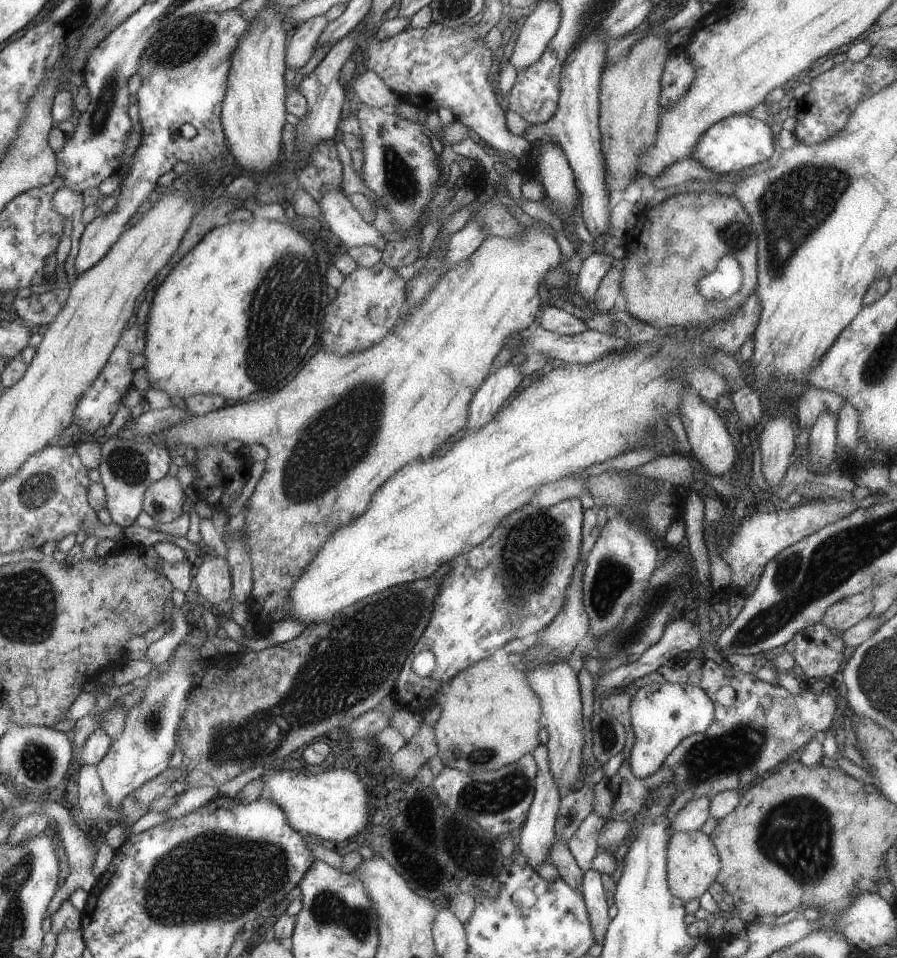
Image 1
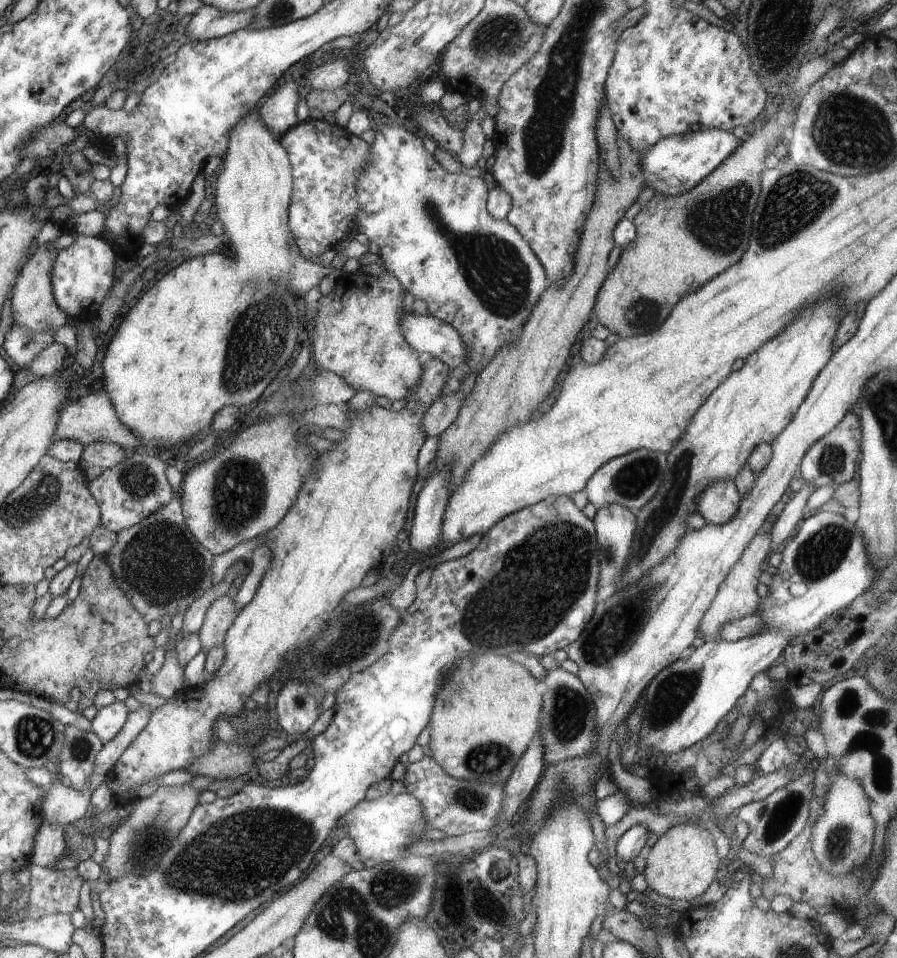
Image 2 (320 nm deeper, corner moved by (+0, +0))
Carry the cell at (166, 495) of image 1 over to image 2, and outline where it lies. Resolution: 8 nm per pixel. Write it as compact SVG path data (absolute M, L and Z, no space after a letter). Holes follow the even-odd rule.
M173 498L157 513L151 514L146 520L117 533L117 543L103 554L114 571L115 581L126 592L126 596L148 622L164 616L184 614L187 608L199 599L212 586L213 554L201 544L191 532L188 532L186 515L182 514L183 504Z

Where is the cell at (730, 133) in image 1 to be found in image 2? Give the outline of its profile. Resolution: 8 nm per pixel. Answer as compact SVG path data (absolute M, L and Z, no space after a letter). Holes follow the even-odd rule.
M704 129L692 131L683 135L672 135L660 139L648 148L648 152L641 156L639 162L643 170L645 186L653 188L655 193L673 197L685 191L692 190L703 178L706 178L730 153L733 153L744 139L738 139L728 131L718 129Z

